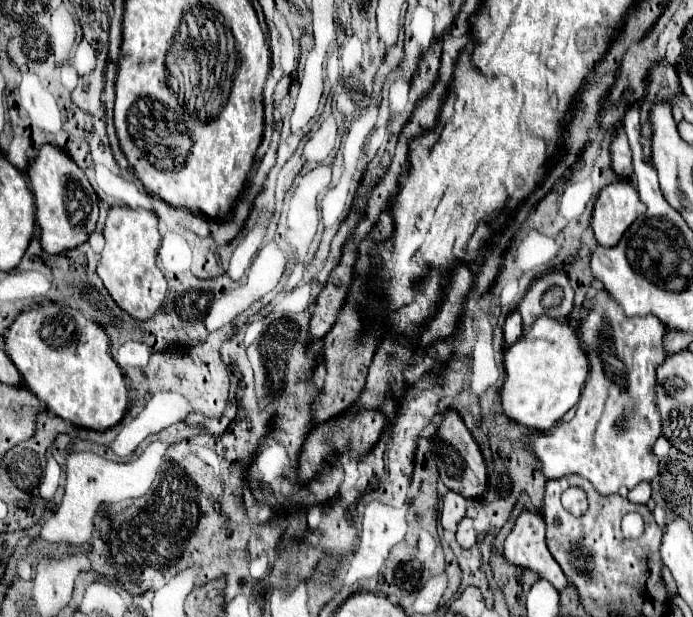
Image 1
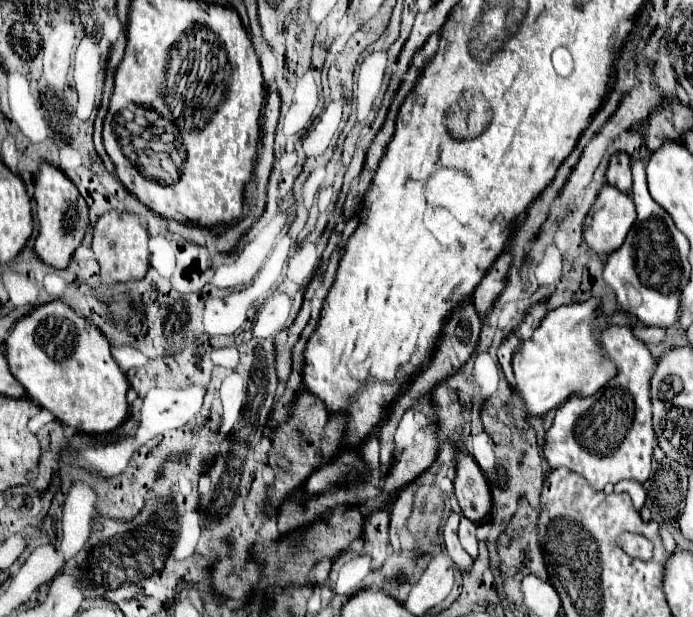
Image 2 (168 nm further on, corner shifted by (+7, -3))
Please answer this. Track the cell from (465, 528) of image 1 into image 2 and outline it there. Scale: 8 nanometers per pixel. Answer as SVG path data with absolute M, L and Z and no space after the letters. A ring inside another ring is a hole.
M461 517L459 523L459 541L463 545L463 549L471 555L477 557L477 539L475 539L475 523L467 517Z

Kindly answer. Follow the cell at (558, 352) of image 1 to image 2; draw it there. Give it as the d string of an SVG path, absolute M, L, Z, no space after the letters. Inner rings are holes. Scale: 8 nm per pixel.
M589 299L585 303L563 305L549 311L535 329L533 337L521 341L519 349L515 351L513 373L517 393L521 395L531 417L543 417L575 393L583 397L595 393L615 375L615 365L603 357L599 339L593 333L593 311L597 305L597 299Z

